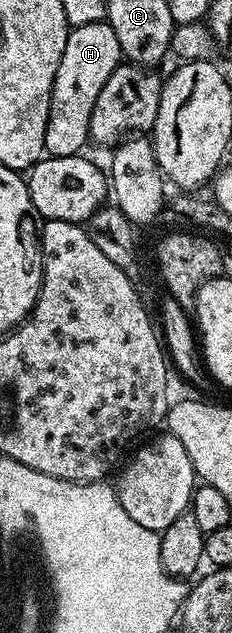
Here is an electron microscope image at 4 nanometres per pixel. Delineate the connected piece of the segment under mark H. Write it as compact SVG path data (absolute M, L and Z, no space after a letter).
M94 22L74 27L65 40L65 52L61 56L61 64L57 64L57 76L53 80L53 96L49 104L49 124L45 128L45 151L52 158L79 154L83 145L89 142L89 120L93 116L93 104L97 104L97 96L101 88L105 88L105 80L124 61L121 44L117 40L117 32L106 22Z

